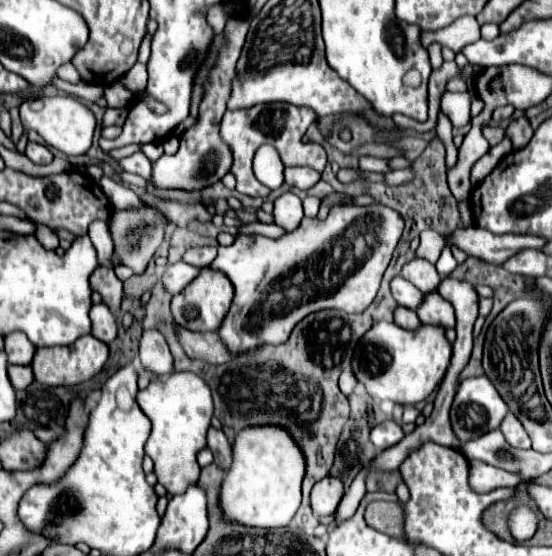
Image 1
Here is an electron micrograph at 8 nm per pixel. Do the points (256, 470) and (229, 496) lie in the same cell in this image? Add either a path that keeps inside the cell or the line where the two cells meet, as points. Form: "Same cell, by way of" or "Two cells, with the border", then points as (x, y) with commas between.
Same cell, by way of (243, 484)

